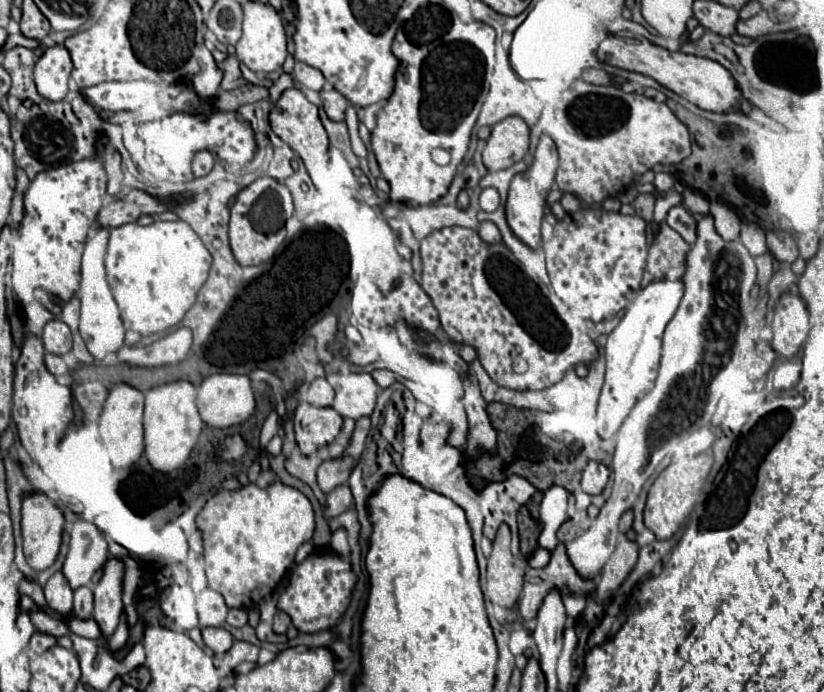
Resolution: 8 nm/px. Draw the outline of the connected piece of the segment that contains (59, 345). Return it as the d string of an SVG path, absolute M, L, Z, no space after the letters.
M53 319L53 321L49 321L49 323L43 327L41 341L43 341L45 349L47 349L49 353L55 353L55 355L65 355L65 353L69 353L69 351L71 351L71 345L73 345L71 331L69 331L69 327L67 327L61 319Z

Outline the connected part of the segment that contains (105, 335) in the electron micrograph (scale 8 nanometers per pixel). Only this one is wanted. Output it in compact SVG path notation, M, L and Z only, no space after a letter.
M97 227L91 231L91 235L85 241L85 251L83 251L83 263L81 263L81 287L79 287L79 297L81 297L81 319L79 319L79 333L93 355L93 359L101 361L107 353L115 353L123 347L123 335L125 329L119 319L119 309L117 303L111 295L111 289L105 279L105 265L103 265L103 255L107 249L107 239L109 231L105 227Z

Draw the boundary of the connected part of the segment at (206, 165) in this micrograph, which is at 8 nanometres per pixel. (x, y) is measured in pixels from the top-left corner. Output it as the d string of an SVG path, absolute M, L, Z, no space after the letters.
M199 151L193 157L193 175L195 177L205 177L215 165L215 157L209 151Z

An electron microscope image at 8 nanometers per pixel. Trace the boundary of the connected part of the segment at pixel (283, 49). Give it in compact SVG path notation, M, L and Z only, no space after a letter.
M245 1L243 3L243 35L235 45L235 55L237 59L247 65L255 73L271 73L271 71L281 71L283 61L287 57L287 35L285 27L281 23L279 13L271 5L263 5L259 1Z

